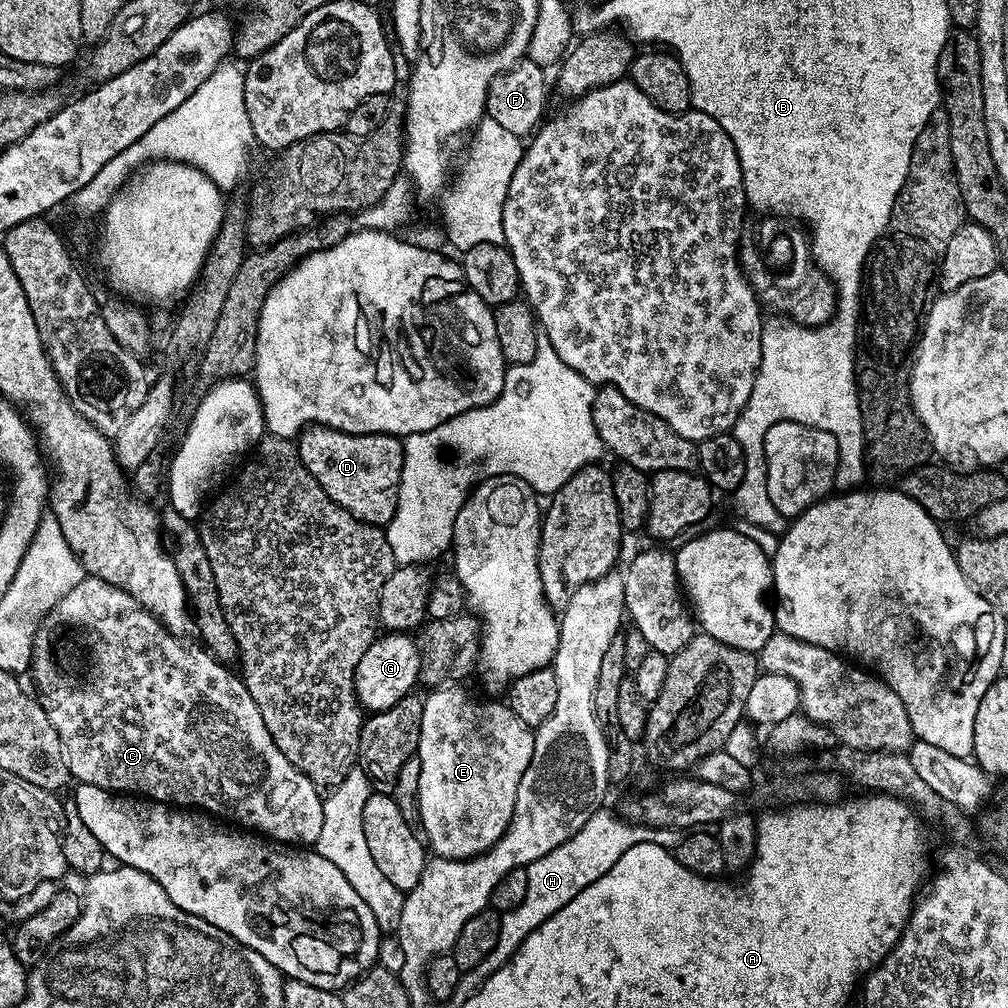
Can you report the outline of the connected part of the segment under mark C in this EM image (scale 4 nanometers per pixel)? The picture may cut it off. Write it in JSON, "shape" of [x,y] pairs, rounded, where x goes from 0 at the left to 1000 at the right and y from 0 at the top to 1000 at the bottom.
{"shape":[[[86,570],[84,575],[73,581],[67,589],[57,597],[42,613],[33,635],[30,672],[36,678],[35,689],[40,695],[42,704],[46,704],[46,712],[50,712],[50,720],[58,724],[58,732],[63,741],[63,751],[67,761],[67,769],[72,775],[104,782],[106,786],[116,788],[134,788],[139,792],[157,794],[168,800],[182,800],[188,804],[197,804],[214,812],[221,812],[242,823],[253,823],[265,832],[287,839],[310,839],[319,824],[321,795],[318,787],[276,744],[272,732],[268,732],[268,724],[264,724],[264,716],[260,716],[260,708],[254,703],[254,697],[241,674],[226,671],[227,665],[221,658],[211,654],[205,646],[193,647],[183,640],[184,636],[160,619],[157,612],[149,609],[132,591],[121,584],[98,575],[95,571]]]}

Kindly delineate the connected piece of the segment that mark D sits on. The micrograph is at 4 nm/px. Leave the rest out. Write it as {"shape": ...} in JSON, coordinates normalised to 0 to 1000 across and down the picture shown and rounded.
{"shape":[[[311,423],[296,434],[299,458],[331,499],[364,520],[384,522],[395,502],[395,486],[401,461],[398,434],[383,431],[347,431]]]}

